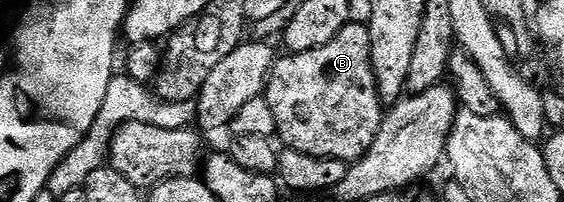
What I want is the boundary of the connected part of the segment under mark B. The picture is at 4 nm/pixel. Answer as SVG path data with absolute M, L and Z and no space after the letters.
M351 20L339 32L339 36L335 36L335 40L327 40L323 48L311 48L311 52L302 54L286 53L284 57L278 57L274 61L263 95L275 116L276 137L279 142L281 138L280 145L307 156L334 158L350 164L357 162L369 151L371 144L375 144L375 136L379 136L383 117L383 103L377 94L371 68L371 36L368 25Z

